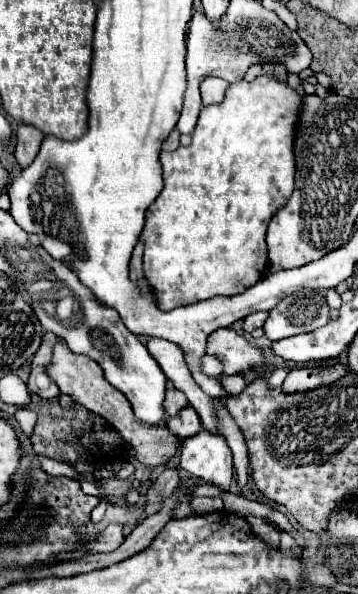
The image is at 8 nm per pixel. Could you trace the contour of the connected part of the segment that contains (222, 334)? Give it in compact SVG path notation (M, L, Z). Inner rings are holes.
M223 327L211 333L207 353L221 361L223 375L241 375L249 369L265 365L263 351L233 327Z

